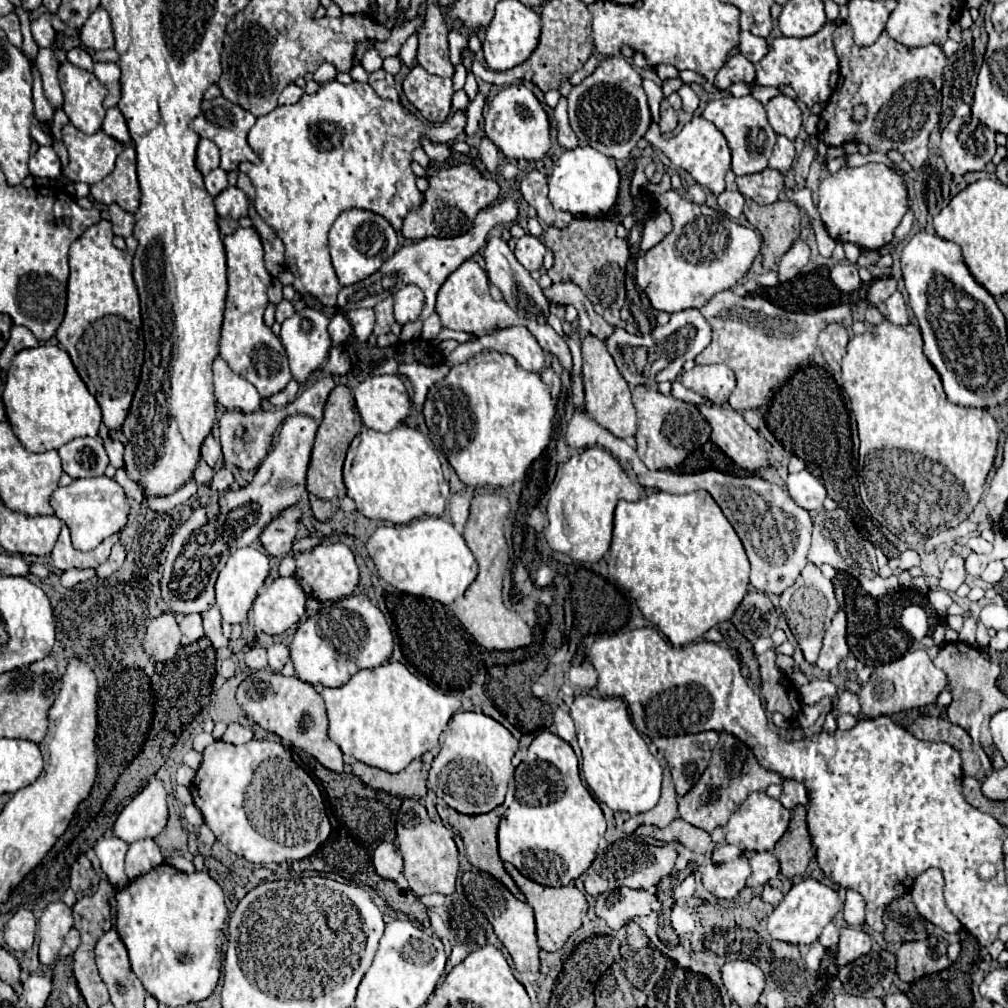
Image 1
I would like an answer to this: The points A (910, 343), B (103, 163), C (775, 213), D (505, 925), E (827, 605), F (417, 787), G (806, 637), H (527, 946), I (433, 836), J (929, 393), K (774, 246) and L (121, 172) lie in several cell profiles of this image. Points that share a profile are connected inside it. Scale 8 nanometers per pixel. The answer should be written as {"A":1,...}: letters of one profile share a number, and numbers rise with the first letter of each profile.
{"A":1,"B":2,"C":3,"D":4,"E":5,"F":6,"G":5,"H":4,"I":7,"J":1,"K":3,"L":8}

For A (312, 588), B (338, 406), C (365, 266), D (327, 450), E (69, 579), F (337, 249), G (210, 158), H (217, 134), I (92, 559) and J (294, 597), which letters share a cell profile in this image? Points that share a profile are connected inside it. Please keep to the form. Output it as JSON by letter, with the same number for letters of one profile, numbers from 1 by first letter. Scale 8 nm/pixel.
{"A":1,"B":2,"C":3,"D":2,"E":4,"F":3,"G":5,"H":6,"I":7,"J":8}

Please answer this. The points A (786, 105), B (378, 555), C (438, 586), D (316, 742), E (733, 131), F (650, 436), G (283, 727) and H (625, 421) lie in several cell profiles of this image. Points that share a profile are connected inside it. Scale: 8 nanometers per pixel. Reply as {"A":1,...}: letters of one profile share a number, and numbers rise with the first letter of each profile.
{"A":1,"B":2,"C":2,"D":3,"E":4,"F":5,"G":3,"H":6}

